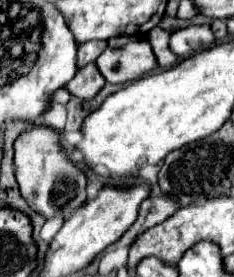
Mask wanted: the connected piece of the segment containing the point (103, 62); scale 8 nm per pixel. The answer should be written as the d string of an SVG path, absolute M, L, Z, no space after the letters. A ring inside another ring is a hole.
M131 40L121 48L107 48L95 64L111 84L131 82L157 68L157 60L147 40Z

